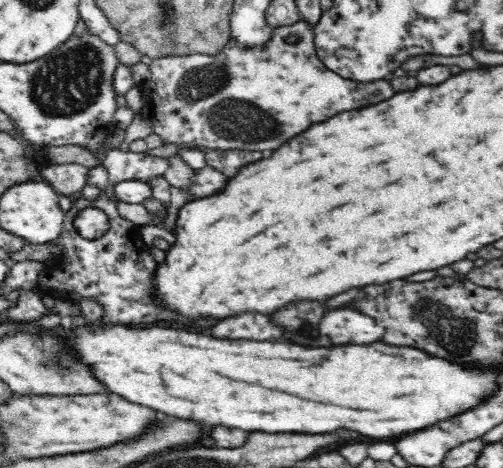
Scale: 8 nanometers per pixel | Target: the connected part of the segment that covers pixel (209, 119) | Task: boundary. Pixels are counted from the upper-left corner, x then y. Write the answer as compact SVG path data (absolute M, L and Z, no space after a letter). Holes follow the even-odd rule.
M299 20L299 21L298 21L298 22L297 22L297 23L296 23L296 24L293 24L293 25L292 25L292 26L283 26L283 27L278 27L278 28L275 28L275 29L274 29L274 30L273 30L273 35L272 35L272 38L271 38L271 39L270 39L270 40L269 40L269 41L268 41L268 42L267 42L267 45L264 45L264 46L263 46L263 47L252 47L252 48L251 48L251 49L240 49L240 47L236 47L236 45L234 45L234 43L232 43L232 41L228 41L228 42L227 42L227 45L226 45L226 46L225 46L225 47L224 47L224 48L223 48L223 51L224 51L224 52L220 52L220 54L218 54L218 56L205 56L205 55L204 55L204 54L196 54L196 55L194 55L194 56L168 56L168 58L162 58L162 59L160 59L160 58L158 58L158 60L153 60L153 61L152 61L152 62L150 62L150 65L149 65L149 69L148 69L148 70L149 70L149 76L148 76L148 80L146 80L146 81L145 81L145 82L143 82L143 83L142 83L142 84L141 84L141 88L142 88L142 91L143 91L143 97L144 97L144 100L145 100L145 105L144 105L144 114L146 114L146 115L148 115L148 120L150 120L150 121L151 121L151 123L152 123L152 127L154 127L154 128L155 128L155 133L156 133L156 136L159 136L159 137L160 137L160 138L161 138L161 140L162 140L162 142L164 142L164 144L176 144L176 145L180 145L180 144L187 144L187 145L190 145L190 146L194 146L194 147L198 147L198 146L199 146L199 147L201 147L201 148L209 148L209 149L210 149L210 150L218 150L218 149L220 149L220 150L276 150L276 148L280 148L280 146L282 146L282 144L284 144L284 142L288 142L288 140L290 140L290 138L292 138L292 136L296 136L296 134L300 134L300 132L304 132L304 130L306 130L306 128L308 128L308 126L310 126L310 124L316 124L316 122L324 122L324 120L328 120L328 118L332 118L332 116L334 116L334 114L338 114L338 112L346 112L346 110L356 110L356 108L360 108L360 106L370 106L370 104L378 104L378 102L382 102L382 100L388 100L388 98L392 98L392 96L394 96L394 90L392 90L392 88L390 88L390 86L391 86L391 84L390 84L390 83L388 83L388 82L387 82L387 81L386 81L386 80L385 80L385 79L382 79L382 80L377 80L377 81L374 81L374 82L371 82L371 83L368 83L368 84L366 84L366 83L362 83L362 88L360 88L360 84L356 84L356 82L352 82L352 80L344 80L344 78L340 78L340 76L338 76L338 74L334 74L334 72L332 72L332 70L328 70L328 68L324 68L324 66L325 66L325 65L324 65L324 64L323 64L323 63L322 63L322 62L321 62L321 61L320 61L320 60L319 60L319 57L318 57L318 54L317 54L317 53L316 53L316 49L315 49L315 44L314 44L314 41L313 41L313 38L314 38L314 33L313 33L313 28L312 28L312 27L310 27L310 25L308 25L308 24L306 24L306 23L304 23L304 21L302 21L302 20ZM234 96L236 96L236 102L238 102L238 106L240 106L240 108L238 108L238 106L234 106L234 108L232 108L232 106L228 106L228 104L230 104L230 102L228 102L228 98L234 98Z

